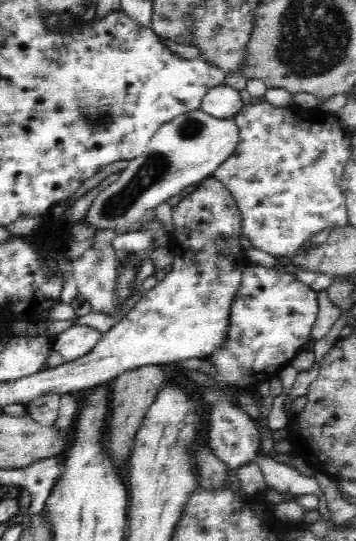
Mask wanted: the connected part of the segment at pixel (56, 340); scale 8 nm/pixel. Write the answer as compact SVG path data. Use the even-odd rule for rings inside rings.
M73 324L65 332L51 338L52 349L61 355L63 362L77 360L77 358L87 354L95 346L96 342L101 338L101 335L102 333L100 331L92 327Z

